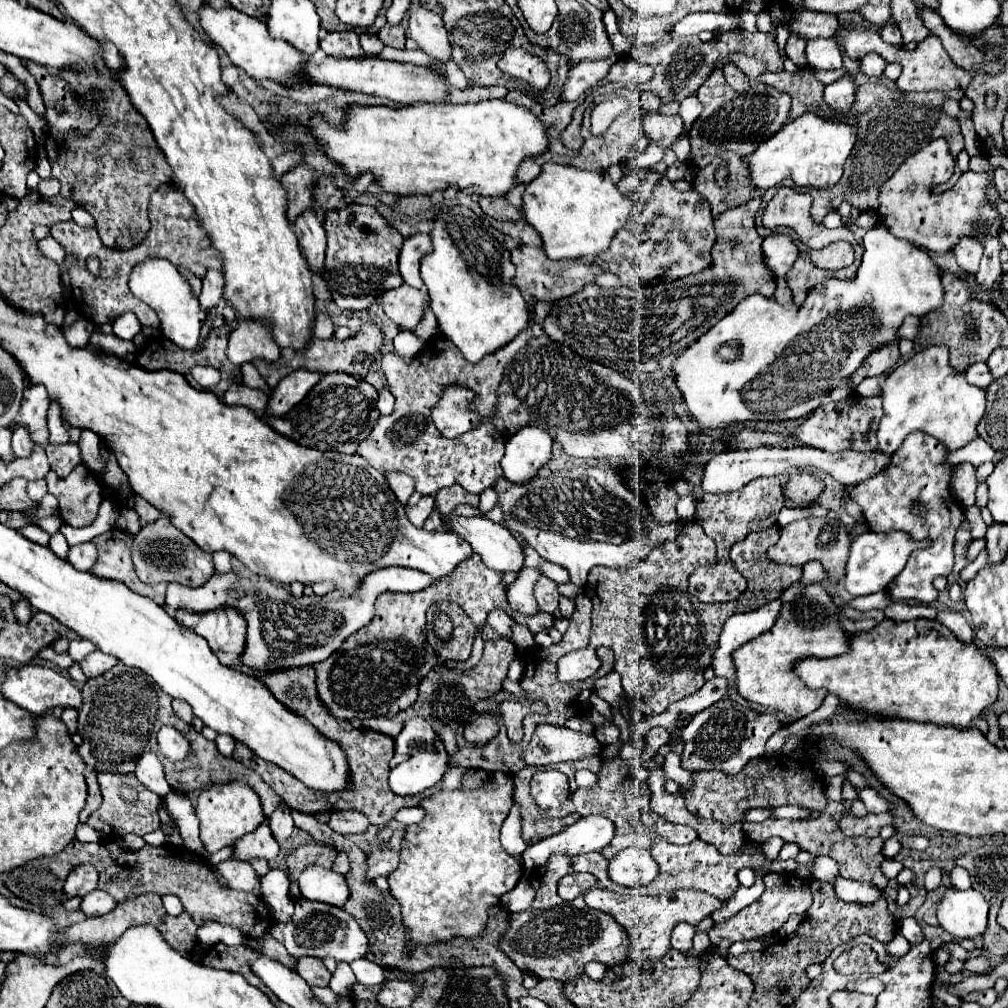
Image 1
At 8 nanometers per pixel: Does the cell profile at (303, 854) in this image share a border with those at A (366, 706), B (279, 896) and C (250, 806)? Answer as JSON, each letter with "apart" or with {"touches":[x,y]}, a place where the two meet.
{"A":"apart","B":{"touches":[289,886]},"C":"apart"}

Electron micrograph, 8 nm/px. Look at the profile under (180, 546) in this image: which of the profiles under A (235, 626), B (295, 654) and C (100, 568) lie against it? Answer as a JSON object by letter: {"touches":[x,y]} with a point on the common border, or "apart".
{"A":"apart","B":{"touches":[191,586]},"C":{"touches":[136,571]}}

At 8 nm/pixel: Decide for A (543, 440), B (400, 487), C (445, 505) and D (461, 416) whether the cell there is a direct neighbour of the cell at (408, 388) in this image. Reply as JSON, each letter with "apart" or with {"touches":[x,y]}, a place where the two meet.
{"A":{"touches":[502,456]},"B":{"touches":[406,474]},"C":{"touches":[454,485]},"D":{"touches":[469,405]}}

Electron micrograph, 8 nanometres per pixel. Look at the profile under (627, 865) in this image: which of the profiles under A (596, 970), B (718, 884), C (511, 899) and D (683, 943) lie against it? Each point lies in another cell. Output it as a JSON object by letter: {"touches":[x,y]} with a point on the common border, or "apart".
{"A":"apart","B":{"touches":[657,863]},"C":"apart","D":"apart"}

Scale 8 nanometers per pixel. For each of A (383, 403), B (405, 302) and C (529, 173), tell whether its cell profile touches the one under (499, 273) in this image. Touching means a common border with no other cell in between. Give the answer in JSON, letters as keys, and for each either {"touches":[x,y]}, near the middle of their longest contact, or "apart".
{"A":"apart","B":{"touches":[428,294]},"C":"apart"}

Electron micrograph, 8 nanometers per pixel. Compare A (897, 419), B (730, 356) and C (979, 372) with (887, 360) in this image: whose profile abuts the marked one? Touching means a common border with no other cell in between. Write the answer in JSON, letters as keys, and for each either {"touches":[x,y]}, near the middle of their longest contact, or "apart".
{"A":{"touches":[895,365]},"B":{"touches":[869,357]},"C":"apart"}

